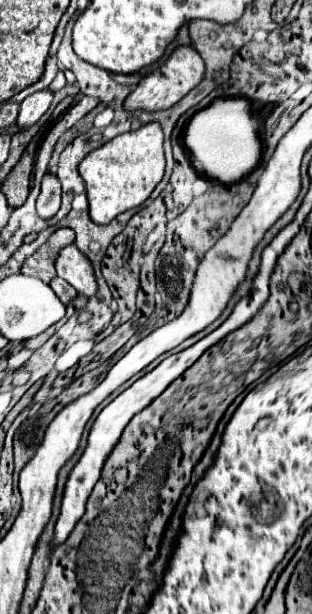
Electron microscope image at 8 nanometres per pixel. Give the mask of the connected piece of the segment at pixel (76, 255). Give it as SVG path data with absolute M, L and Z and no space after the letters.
M67 245L65 249L61 249L55 261L55 269L57 275L65 279L69 285L73 285L79 293L85 293L87 297L95 295L97 283L95 283L93 267L89 259L75 245Z

